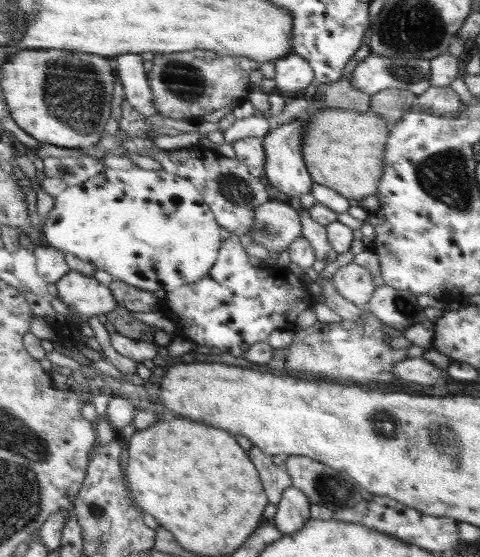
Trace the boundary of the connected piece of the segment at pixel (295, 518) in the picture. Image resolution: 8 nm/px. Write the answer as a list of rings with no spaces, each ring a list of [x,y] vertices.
[[[291,486],[283,492],[277,503],[277,512],[270,522],[284,534],[292,534],[299,531],[311,518],[308,497],[300,489]]]

